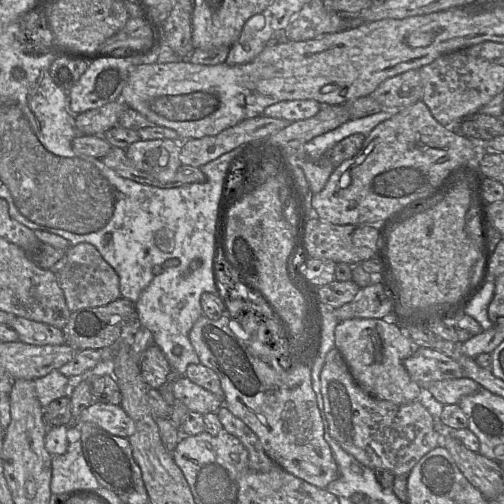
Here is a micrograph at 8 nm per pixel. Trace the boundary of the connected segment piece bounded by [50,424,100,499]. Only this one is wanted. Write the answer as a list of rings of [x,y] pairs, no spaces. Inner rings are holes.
[[[78,424],[68,425],[67,438],[69,442],[67,451],[51,458],[52,494],[62,494],[66,499],[81,491],[98,493],[100,484],[84,458]]]

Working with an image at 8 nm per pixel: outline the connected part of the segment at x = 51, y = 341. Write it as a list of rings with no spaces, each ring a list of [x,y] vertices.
[[[14,316],[11,327],[19,335],[19,340],[27,344],[44,346],[65,343],[62,330],[45,323]]]

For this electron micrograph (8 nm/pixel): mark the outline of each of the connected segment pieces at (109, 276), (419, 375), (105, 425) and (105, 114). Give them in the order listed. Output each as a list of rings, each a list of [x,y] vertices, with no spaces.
[[[92,244],[71,245],[64,257],[51,270],[56,274],[58,284],[71,312],[104,306],[121,297],[119,276]]]
[[[416,347],[404,360],[404,367],[410,377],[427,390],[431,382],[464,377],[464,371],[457,361],[426,347]]]
[[[93,402],[80,415],[79,423],[90,422],[106,432],[119,437],[129,437],[134,432],[134,422],[121,405]]]
[[[120,97],[101,107],[74,115],[74,125],[78,133],[103,135],[108,129],[118,125],[122,112],[128,108]]]

